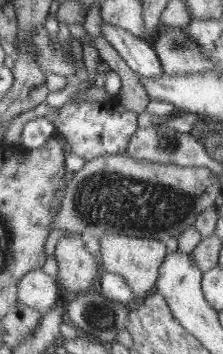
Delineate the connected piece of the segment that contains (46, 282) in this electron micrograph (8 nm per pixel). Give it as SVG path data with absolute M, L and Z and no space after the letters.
M42 269L26 273L17 283L18 302L42 314L48 312L57 304L57 297L59 297L55 279L56 276L48 275Z

